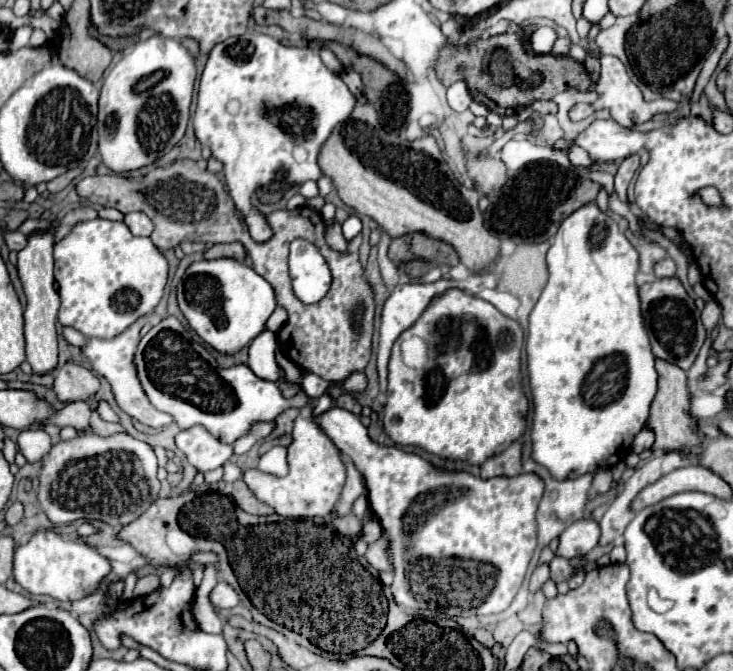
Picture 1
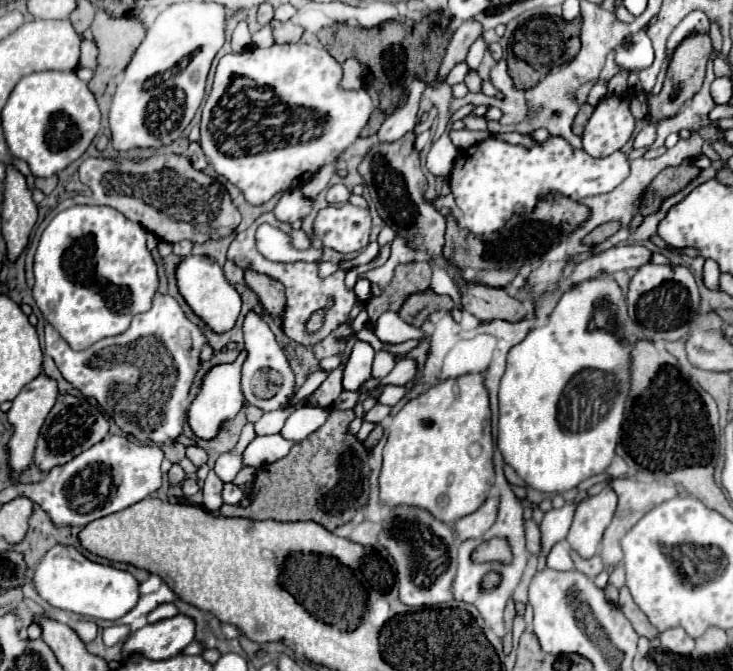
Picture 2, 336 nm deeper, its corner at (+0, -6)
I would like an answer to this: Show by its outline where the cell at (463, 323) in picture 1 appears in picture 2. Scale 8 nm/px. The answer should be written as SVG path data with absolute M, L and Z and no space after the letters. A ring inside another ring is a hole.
M483 375L441 381L391 417L379 475L383 505L421 507L451 525L489 499L493 477L491 411Z

